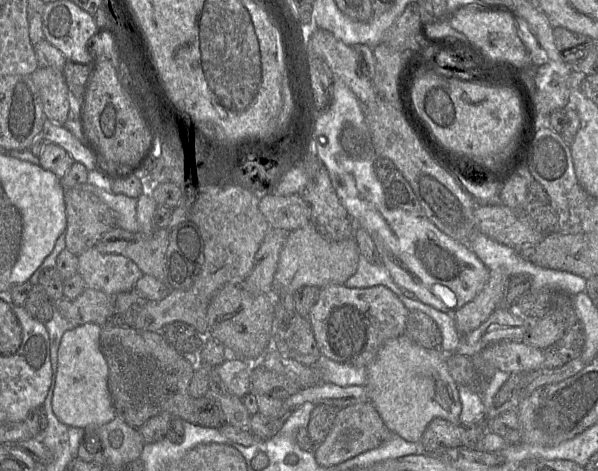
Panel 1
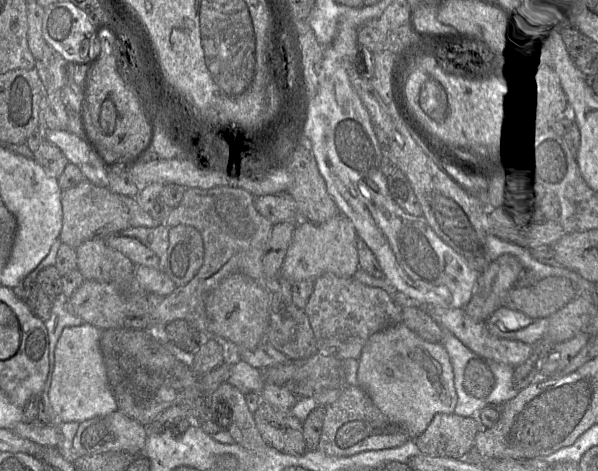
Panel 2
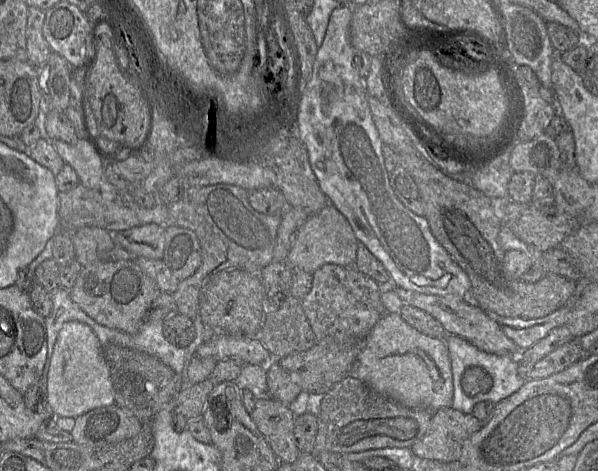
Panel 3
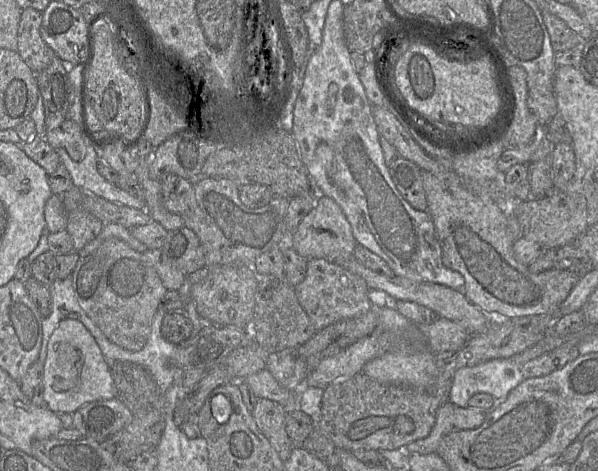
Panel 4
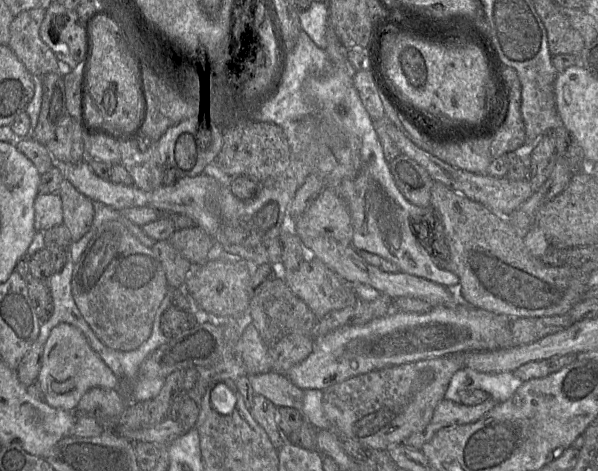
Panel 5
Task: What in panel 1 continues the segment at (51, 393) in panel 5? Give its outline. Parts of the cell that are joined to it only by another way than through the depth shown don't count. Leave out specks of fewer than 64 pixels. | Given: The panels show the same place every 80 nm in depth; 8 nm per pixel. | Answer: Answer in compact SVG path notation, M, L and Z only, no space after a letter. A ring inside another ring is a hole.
M85 323L67 330L61 338L52 409L68 427L104 425L117 416L108 387L109 368L101 352L101 330L98 324Z

